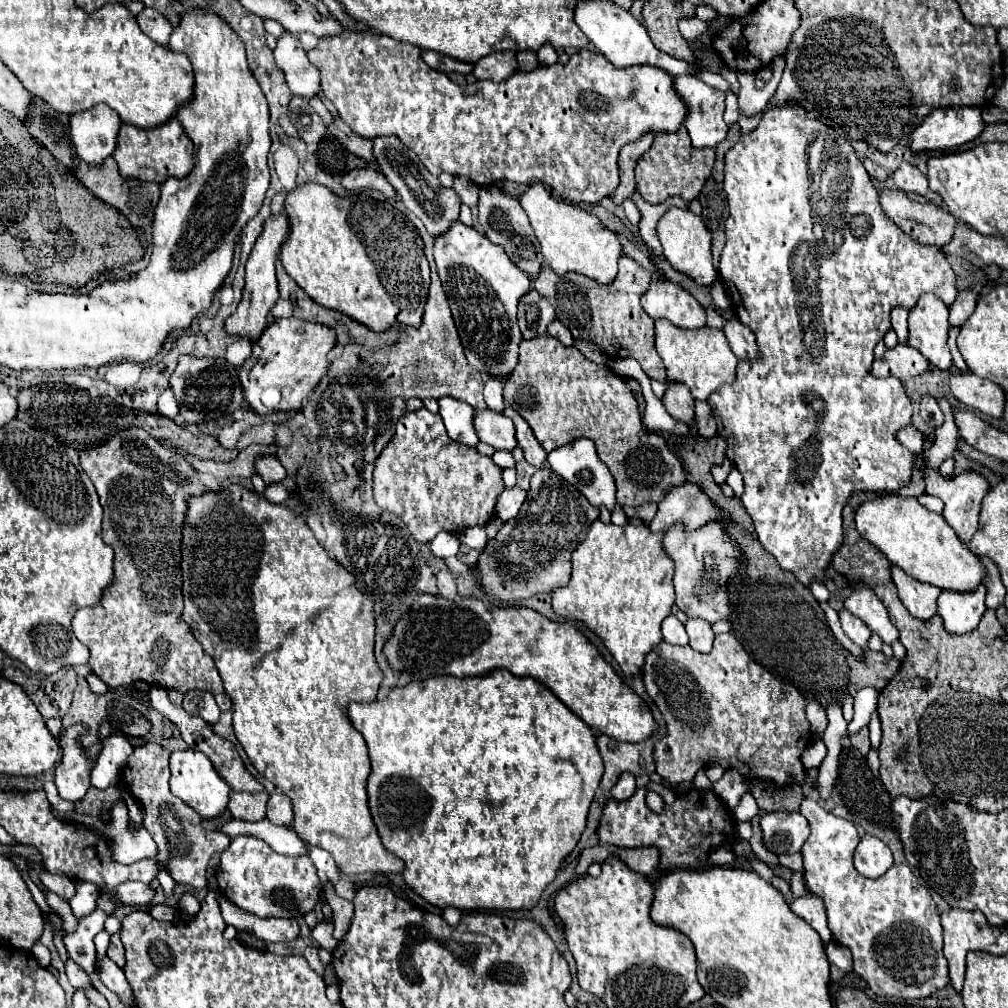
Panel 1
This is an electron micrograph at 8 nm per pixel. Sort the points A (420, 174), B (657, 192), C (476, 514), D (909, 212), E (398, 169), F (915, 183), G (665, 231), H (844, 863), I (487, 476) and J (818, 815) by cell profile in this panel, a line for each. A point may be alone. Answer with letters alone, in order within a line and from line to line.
A E
B
C I
D
F
G
H J

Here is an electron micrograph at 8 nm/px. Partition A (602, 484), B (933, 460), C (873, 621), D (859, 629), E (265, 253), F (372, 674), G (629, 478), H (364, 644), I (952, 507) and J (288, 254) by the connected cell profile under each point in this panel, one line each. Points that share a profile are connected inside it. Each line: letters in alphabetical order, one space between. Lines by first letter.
A
B
C
D
E
F H
G
I
J

